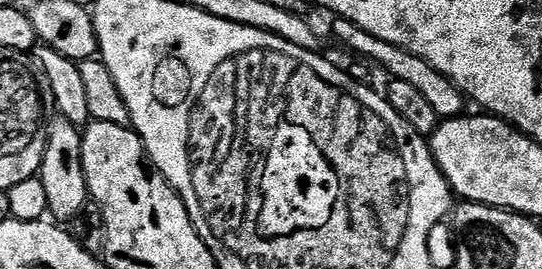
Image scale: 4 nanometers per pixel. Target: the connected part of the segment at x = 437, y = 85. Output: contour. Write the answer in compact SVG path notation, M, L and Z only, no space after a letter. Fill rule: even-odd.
M341 17L335 18L333 21L335 22L335 37L338 38L348 50L355 51L356 54L363 55L364 58L371 59L374 63L379 63L379 65L387 71L387 76L389 76L390 79L408 81L408 85L415 87L418 92L432 104L432 109L436 109L439 120L457 119L467 110L468 100L466 96L463 95L461 89L459 89L451 79L444 77L436 69L432 69L432 65L428 65L426 59L416 57L412 53L408 53L388 41L380 41L380 37L372 37L372 33L360 29L352 21Z

